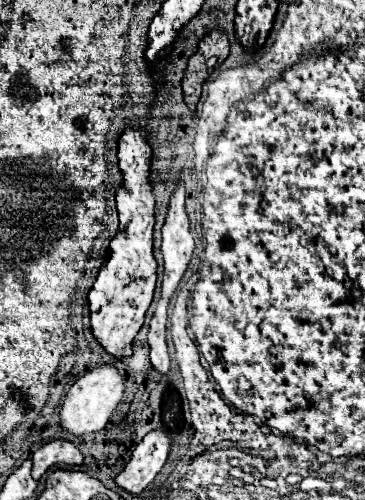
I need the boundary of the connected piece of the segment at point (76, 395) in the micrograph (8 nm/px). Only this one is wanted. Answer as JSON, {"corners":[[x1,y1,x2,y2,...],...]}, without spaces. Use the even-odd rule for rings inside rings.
{"corners":[[100,366,88,374,84,374,70,386,70,390,62,402,62,408,60,408,62,430,68,430,74,436,104,430,106,424,110,422,112,412,120,404,122,396,124,396,124,382,122,382,120,372,114,366]]}

